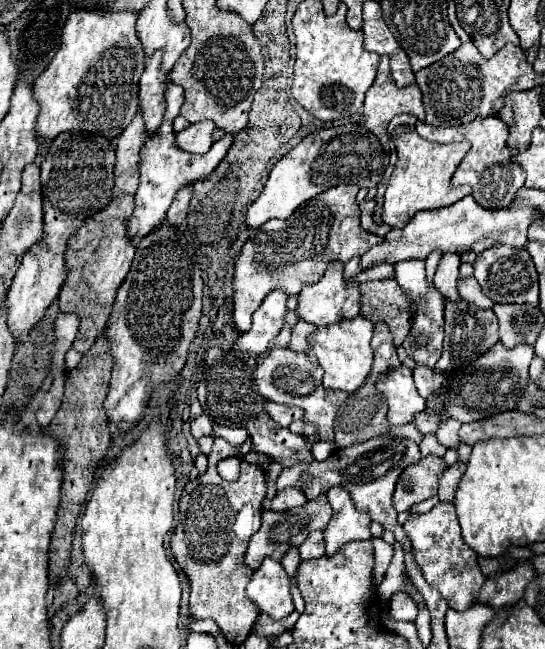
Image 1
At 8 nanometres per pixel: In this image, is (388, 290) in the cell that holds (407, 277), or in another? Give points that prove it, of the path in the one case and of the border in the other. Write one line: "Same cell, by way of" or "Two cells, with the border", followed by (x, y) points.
Two cells, with the border (394, 277), (399, 287), (404, 290), (405, 297), (408, 297), (409, 303), (413, 304), (414, 309), (410, 332), (408, 332), (402, 345)

